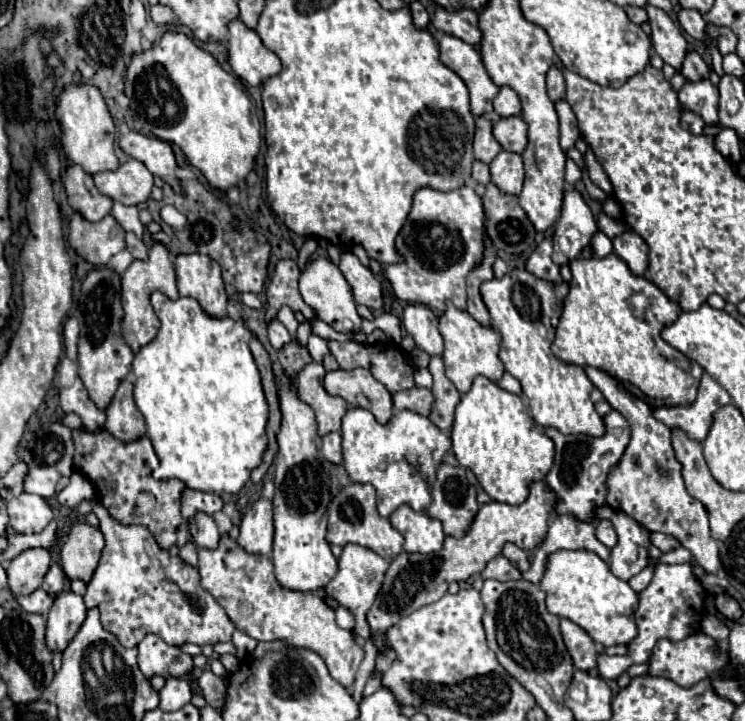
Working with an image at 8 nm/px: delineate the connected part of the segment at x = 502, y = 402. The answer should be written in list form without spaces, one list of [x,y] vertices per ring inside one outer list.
[[[478,376],[456,406],[452,424],[452,452],[460,466],[470,468],[480,486],[496,502],[522,504],[532,482],[544,480],[554,464],[554,442],[534,426],[522,396]]]

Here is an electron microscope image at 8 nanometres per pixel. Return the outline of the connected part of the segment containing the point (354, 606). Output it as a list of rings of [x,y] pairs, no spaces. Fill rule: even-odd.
[[[346,544],[342,550],[342,556],[338,558],[338,574],[324,588],[326,594],[332,596],[334,600],[338,600],[340,606],[346,606],[352,610],[352,614],[356,616],[354,632],[362,638],[370,638],[366,612],[372,606],[378,590],[382,587],[386,570],[388,570],[388,562],[382,556],[378,556],[374,550],[358,546],[358,544]]]

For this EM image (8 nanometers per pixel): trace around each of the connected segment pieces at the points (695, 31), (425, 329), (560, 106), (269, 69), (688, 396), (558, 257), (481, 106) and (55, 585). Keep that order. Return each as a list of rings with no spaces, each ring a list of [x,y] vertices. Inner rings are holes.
[[[680,10],[678,20],[694,40],[706,40],[706,22],[696,10]]]
[[[408,304],[404,308],[402,326],[414,338],[416,348],[430,356],[442,356],[444,340],[438,330],[438,316],[424,304]]]
[[[560,98],[556,102],[556,112],[558,112],[558,118],[560,118],[560,146],[564,150],[568,150],[580,138],[576,114],[574,114],[572,106],[566,102],[566,98]]]
[[[240,20],[228,26],[228,62],[232,70],[250,86],[262,86],[268,78],[282,70],[280,58],[262,46],[262,40],[254,30]]]
[[[610,254],[606,258],[576,258],[570,262],[572,270],[572,282],[570,292],[564,300],[564,312],[558,324],[558,332],[554,338],[554,354],[562,362],[576,364],[576,366],[594,366],[610,374],[612,378],[620,380],[622,386],[634,394],[636,398],[646,400],[652,408],[658,406],[690,406],[696,400],[698,384],[704,374],[702,366],[692,362],[688,356],[666,344],[660,336],[660,332],[674,324],[680,306],[676,302],[670,302],[658,286],[654,286],[650,280],[636,276],[628,264],[618,258],[616,254]]]
[[[568,190],[564,192],[564,206],[562,206],[562,216],[556,224],[556,232],[554,232],[554,254],[552,260],[556,264],[566,264],[568,256],[562,254],[560,246],[558,246],[558,238],[566,232],[566,228],[576,228],[582,238],[592,238],[598,232],[594,214],[588,206],[588,202],[584,200],[584,196],[578,190]]]
[[[444,34],[438,44],[440,60],[464,80],[470,92],[470,112],[474,116],[484,116],[486,112],[492,112],[492,100],[500,88],[488,76],[480,52],[460,38],[448,34]]]
[[[54,562],[44,578],[44,584],[42,584],[42,590],[48,592],[52,598],[58,596],[60,592],[64,592],[64,586],[66,586],[66,576],[62,572],[62,568]]]

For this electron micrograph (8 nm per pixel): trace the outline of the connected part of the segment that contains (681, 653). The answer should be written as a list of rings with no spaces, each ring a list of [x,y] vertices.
[[[702,632],[702,634],[692,634],[680,642],[670,642],[666,638],[658,640],[648,660],[648,674],[670,678],[680,686],[692,686],[694,682],[700,682],[710,674],[722,672],[724,666],[726,666],[726,650],[718,650],[716,642]]]

